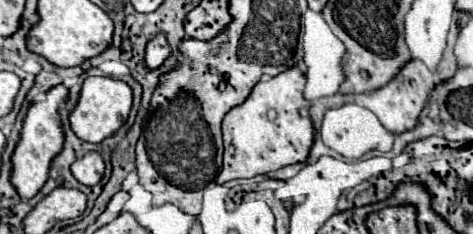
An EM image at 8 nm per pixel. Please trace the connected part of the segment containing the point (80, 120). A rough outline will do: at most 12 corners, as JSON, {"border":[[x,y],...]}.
{"border":[[86,77],[70,127],[100,143],[126,121],[132,89]]}

